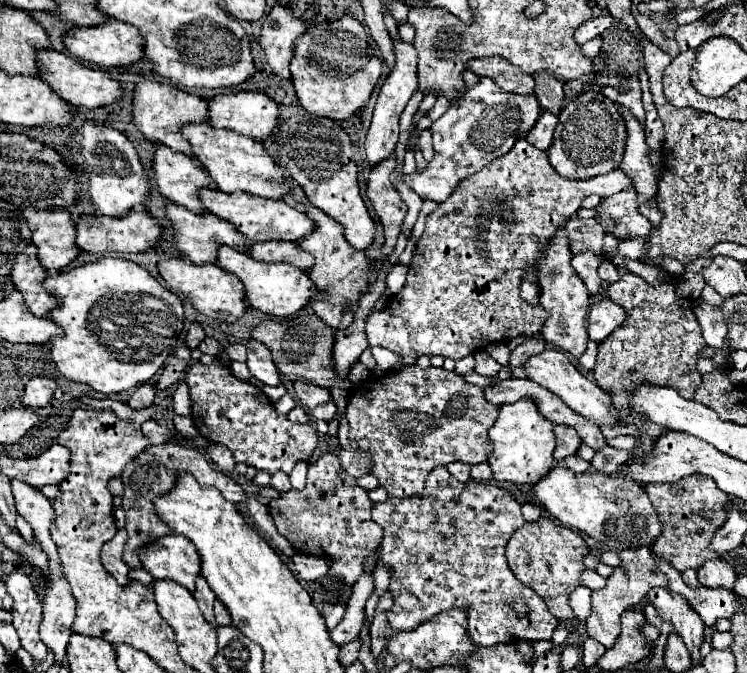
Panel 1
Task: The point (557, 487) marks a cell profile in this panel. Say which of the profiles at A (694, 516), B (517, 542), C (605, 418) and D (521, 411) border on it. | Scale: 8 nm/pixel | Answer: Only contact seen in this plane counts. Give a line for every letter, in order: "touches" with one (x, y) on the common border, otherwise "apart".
A: touches (657, 512)
B: touches (569, 527)
C: apart
D: touches (544, 476)

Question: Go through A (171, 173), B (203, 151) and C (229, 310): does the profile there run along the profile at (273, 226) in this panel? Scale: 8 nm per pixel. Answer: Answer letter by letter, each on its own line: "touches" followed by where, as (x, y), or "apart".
A: touches (199, 199)
B: touches (248, 192)
C: apart

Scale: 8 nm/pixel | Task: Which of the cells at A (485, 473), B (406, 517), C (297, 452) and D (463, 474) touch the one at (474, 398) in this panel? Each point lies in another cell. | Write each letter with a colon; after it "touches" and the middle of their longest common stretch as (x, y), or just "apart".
A: touches (479, 462)
B: touches (424, 485)
C: apart
D: touches (459, 462)

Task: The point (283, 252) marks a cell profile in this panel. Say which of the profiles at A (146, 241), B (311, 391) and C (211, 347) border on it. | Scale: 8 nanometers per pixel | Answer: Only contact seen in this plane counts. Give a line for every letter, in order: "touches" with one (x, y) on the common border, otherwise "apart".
A: apart
B: apart
C: apart

